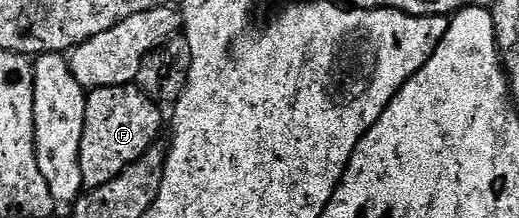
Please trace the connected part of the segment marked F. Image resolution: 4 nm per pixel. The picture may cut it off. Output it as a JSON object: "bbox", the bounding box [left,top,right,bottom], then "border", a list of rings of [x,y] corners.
{"bbox":[80,85,162,188],"border":[[[137,85],[124,87],[96,87],[86,96],[84,133],[80,141],[80,173],[83,188],[99,187],[112,181],[128,165],[132,165],[148,148],[155,146],[158,130],[162,127],[159,104],[149,99]]]}

